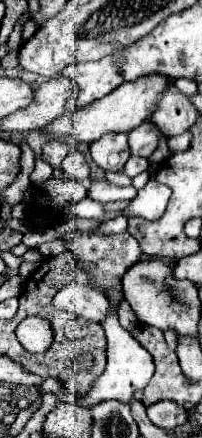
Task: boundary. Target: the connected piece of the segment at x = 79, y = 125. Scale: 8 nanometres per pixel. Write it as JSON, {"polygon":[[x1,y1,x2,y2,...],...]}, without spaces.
{"polygon":[[144,75,144,79,126,81,104,99,98,99,90,107,80,109,76,115,66,113,58,117,54,123,44,127,42,131,54,133,54,137,76,135,78,141,88,141,88,143,100,139,104,133,120,133,120,131,128,133,134,127,142,125,146,119,150,119,152,107,156,107,156,99,160,99,160,91,164,91,164,87,168,87,168,79,164,79,164,75]]}

